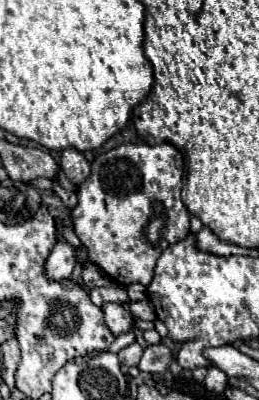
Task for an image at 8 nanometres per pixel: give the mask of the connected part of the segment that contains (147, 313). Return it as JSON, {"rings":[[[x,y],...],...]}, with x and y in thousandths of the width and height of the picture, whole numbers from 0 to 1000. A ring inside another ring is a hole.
{"rings":[[[560,745],[560,750],[537,750],[537,755],[498,755],[490,760],[498,780],[537,795],[537,800],[598,800],[598,775],[591,775],[591,760]]]}

